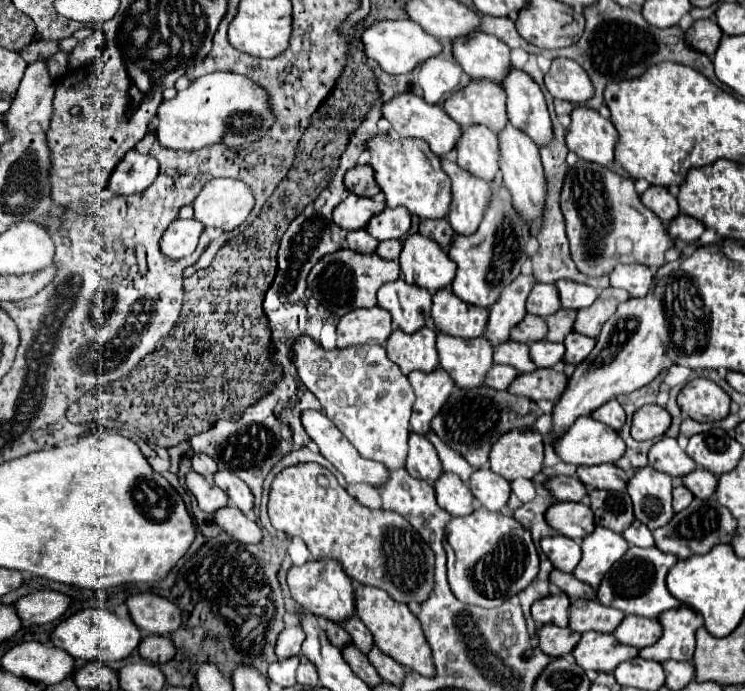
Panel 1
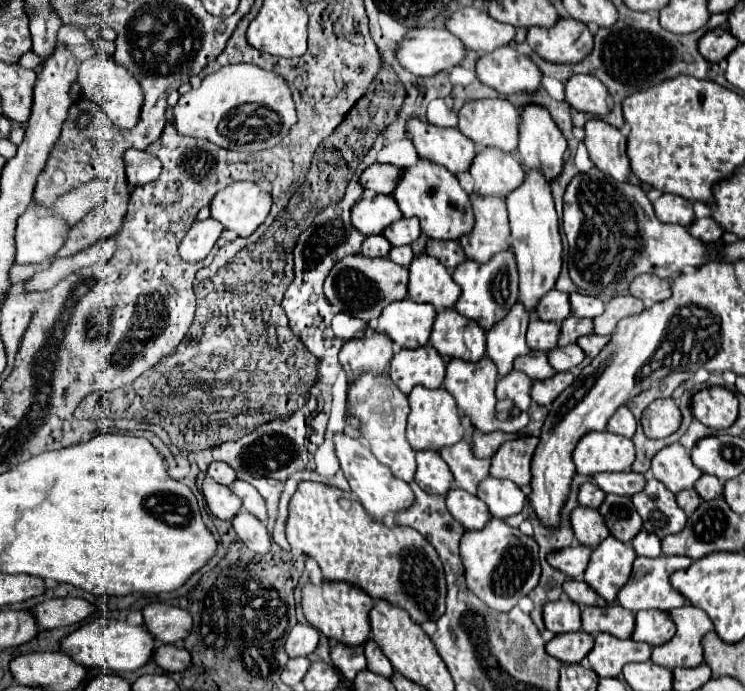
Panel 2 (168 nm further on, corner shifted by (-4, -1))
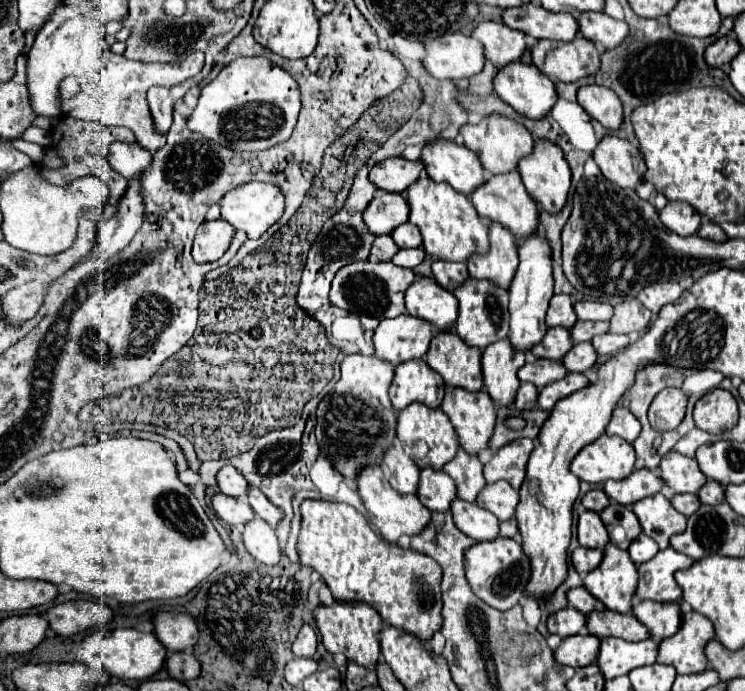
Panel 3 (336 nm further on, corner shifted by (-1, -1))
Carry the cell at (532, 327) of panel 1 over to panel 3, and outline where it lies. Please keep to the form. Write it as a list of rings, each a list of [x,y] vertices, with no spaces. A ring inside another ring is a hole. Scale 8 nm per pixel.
[[[549,327],[549,331],[545,333],[545,339],[541,343],[537,343],[537,347],[533,347],[533,355],[535,357],[545,357],[545,359],[563,359],[563,355],[573,347],[569,329],[565,327]]]

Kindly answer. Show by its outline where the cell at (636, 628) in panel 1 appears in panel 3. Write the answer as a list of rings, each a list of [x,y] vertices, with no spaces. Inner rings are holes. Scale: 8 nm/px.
[[[641,601],[633,605],[633,615],[649,629],[653,639],[671,637],[681,625],[679,603]]]

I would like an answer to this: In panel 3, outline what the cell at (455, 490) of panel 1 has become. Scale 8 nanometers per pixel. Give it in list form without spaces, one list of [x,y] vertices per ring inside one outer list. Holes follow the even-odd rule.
[[[453,499],[451,505],[455,525],[475,541],[489,541],[499,535],[499,519],[477,503],[465,503],[463,499]]]

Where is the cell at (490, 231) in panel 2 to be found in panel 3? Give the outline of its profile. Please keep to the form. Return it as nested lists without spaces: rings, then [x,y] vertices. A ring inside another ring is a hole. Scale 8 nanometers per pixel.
[[[497,223],[489,225],[489,251],[485,255],[473,255],[473,259],[467,259],[471,277],[491,279],[505,289],[509,287],[517,265],[519,259],[515,239],[509,235],[509,231],[505,231],[505,227],[497,227]]]

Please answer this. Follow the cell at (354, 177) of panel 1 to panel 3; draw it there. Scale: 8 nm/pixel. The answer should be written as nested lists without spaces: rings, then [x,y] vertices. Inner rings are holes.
[[[401,157],[385,159],[369,171],[369,179],[375,187],[389,193],[403,193],[423,171],[421,161],[407,161]]]

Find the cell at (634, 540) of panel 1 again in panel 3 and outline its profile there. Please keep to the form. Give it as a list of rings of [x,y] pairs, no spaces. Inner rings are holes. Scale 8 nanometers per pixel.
[[[641,533],[641,535],[629,545],[627,551],[629,551],[633,563],[635,563],[635,565],[641,565],[641,563],[649,561],[649,559],[659,551],[659,547],[657,547],[657,543],[653,543],[653,539],[649,539],[645,533]]]

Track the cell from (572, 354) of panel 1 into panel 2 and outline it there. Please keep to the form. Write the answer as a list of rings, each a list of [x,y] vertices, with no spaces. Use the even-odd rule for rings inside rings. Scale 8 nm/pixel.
[[[588,335],[588,337],[584,337],[584,339],[578,339],[578,345],[584,347],[584,351],[586,351],[588,357],[596,357],[596,355],[608,345],[608,337]]]

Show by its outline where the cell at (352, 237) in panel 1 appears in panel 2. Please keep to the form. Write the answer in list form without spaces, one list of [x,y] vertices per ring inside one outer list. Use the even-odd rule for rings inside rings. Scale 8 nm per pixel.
[[[370,235],[366,237],[362,245],[362,255],[366,257],[386,257],[390,253],[392,245],[384,235]]]

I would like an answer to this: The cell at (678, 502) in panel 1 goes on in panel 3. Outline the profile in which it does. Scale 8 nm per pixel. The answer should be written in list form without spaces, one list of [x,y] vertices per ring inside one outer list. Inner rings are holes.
[[[673,495],[673,497],[671,497],[671,503],[673,503],[673,507],[675,507],[679,513],[683,513],[685,517],[693,515],[693,513],[699,509],[699,505],[701,505],[697,495]]]

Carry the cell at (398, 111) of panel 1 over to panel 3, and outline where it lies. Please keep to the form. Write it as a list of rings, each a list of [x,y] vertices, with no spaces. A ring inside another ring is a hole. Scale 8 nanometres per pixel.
[[[443,137],[431,139],[423,147],[419,161],[433,181],[447,181],[455,191],[463,195],[469,195],[487,179],[485,169],[473,151]]]

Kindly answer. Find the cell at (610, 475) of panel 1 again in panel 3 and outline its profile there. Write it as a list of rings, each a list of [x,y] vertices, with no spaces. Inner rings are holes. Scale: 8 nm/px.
[[[637,469],[629,479],[621,479],[621,483],[605,483],[603,491],[621,505],[633,505],[635,501],[661,491],[661,487],[663,479],[659,475],[649,469]]]

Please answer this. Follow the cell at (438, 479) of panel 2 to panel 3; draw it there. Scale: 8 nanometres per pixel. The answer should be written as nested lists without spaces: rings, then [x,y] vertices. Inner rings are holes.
[[[423,467],[417,497],[431,511],[447,511],[449,503],[457,497],[457,489],[453,479],[449,479],[445,471],[433,471],[431,467]]]

